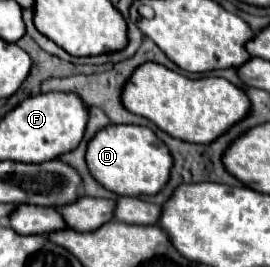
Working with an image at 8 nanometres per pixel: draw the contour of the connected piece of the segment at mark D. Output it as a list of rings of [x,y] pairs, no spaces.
[[[107,125],[87,143],[85,161],[91,177],[115,195],[155,195],[169,179],[173,159],[169,149],[155,137],[149,127],[139,125]]]

